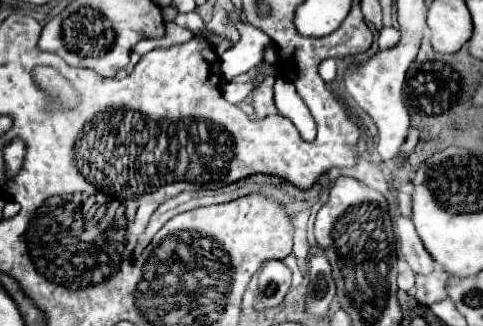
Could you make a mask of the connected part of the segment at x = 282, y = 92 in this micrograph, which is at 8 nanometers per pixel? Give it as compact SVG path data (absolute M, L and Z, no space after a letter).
M278 77L274 83L274 105L278 113L288 117L303 140L312 142L317 133L316 124L304 101L298 97L296 87L287 78Z

